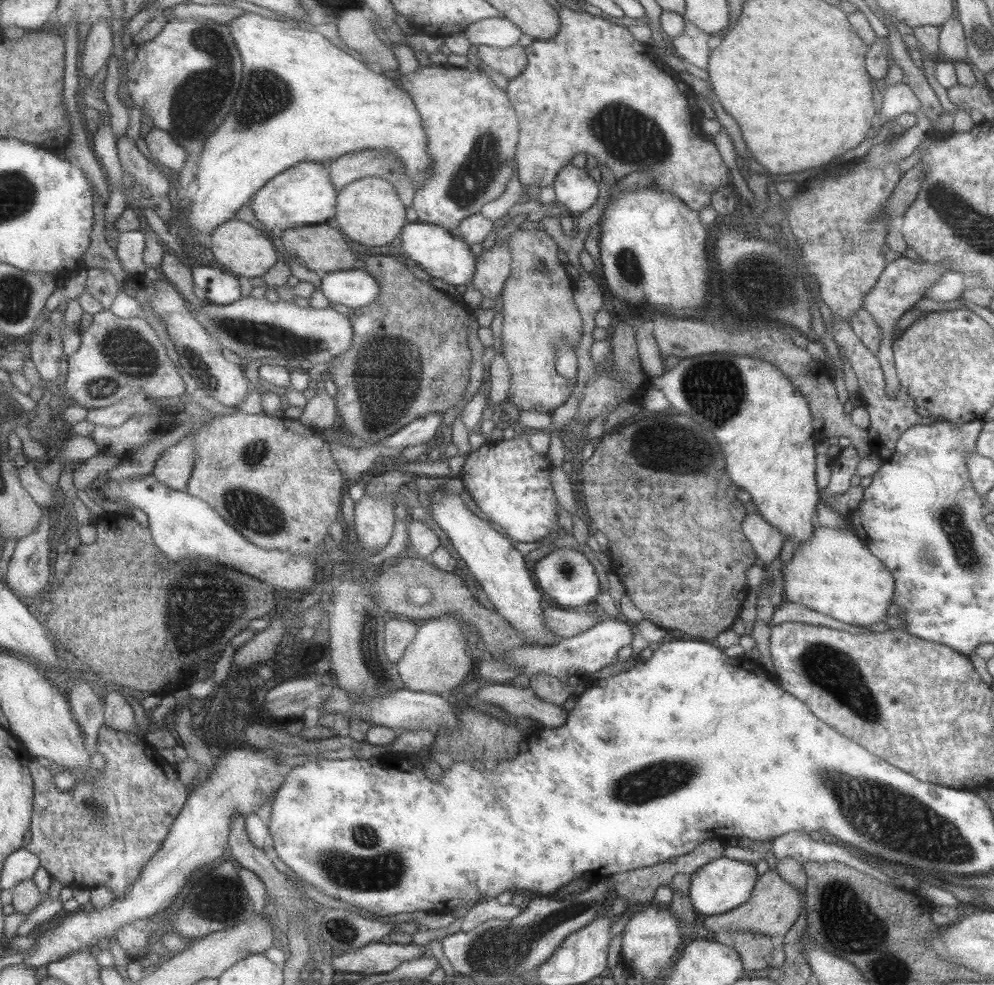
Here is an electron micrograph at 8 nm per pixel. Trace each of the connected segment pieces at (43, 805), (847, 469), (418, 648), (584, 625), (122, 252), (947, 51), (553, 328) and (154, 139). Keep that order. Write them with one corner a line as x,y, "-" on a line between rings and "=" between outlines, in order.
105,723
99,731
99,738
97,743
98,752
105,758
106,765
104,769
96,773
90,779
80,779
79,782
71,790
61,790
56,786
56,780
53,772
45,766
41,766
36,759
30,764
32,775
35,783
35,812
32,818
32,825
30,831
32,832
32,839
26,845
26,848
34,852
41,859
42,866
49,872
50,880
57,880
64,886
77,886
81,888
81,883
85,886
97,887
105,886
114,891
114,899
124,898
127,893
138,882
138,878
142,875
146,864
154,858
155,854
161,850
164,840
169,836
171,829
174,826
175,819
182,813
183,807
191,793
190,788
181,782
179,772
175,772
174,764
169,764
158,751
150,746
144,738
141,738
135,731
117,730
=
853,445
840,449
830,460
831,477
828,486
820,490
820,499
841,495
850,488
850,478
856,474
859,459
=
453,614
419,622
414,639
406,648
402,658
396,662
396,669
405,688
415,692
447,696
451,689
462,683
472,665
469,645
463,636
466,631
467,624
=
545,608
543,610
543,625
547,627
554,636
558,638
569,638
591,628
591,626
595,626
595,624
605,620
606,616
603,615
599,610
596,612
589,612
583,608
585,612
569,612
569,610
563,610
563,608
=
137,229
120,232
118,240
116,251
127,275
131,277
144,275
148,268
145,258
146,234
=
953,15
941,25
938,34
939,55
945,61
963,61
966,62
967,52
964,40
963,28
957,21
957,16
=
539,223
539,231
517,229
509,234
508,249
511,255
510,276
502,286
502,331
500,333
502,355
505,357
511,373
511,382
507,398
519,412
521,410
551,414
557,406
563,404
571,394
576,379
567,380
557,374
555,368
556,344
566,342
573,349
582,335
582,320
575,306
572,292
573,282
565,275
564,267
557,260
557,245
=
156,127
146,136
146,145
160,164
180,172
185,166
188,152
171,137
169,132

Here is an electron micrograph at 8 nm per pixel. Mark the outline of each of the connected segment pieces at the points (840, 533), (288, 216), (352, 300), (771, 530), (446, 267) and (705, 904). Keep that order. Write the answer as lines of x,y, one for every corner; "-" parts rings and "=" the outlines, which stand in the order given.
813,517
813,534
807,542
803,544
796,545
797,552
794,552
791,560
786,562
781,568
781,574
783,579
783,592
784,598
791,603
801,604
805,608
809,608
811,611
823,614
824,616
831,617
831,619
837,620
839,623
847,623
850,625
865,626
871,623
882,622
882,618
886,616
886,610
889,605
891,605
891,595
894,589
894,580
891,573
885,568
885,565
863,545
863,542
857,538
856,535
847,532
845,528
839,528
839,530
834,530
833,528
823,527
=
305,161
288,168
254,194
250,206
255,218
274,232
288,228
333,223
338,214
338,188
334,185
329,163
=
359,268
329,272
321,276
320,290
331,305
343,304
354,309
376,299
377,283
=
758,513
749,514
743,518
741,532
745,540
751,544
761,564
769,564
780,555
784,538
777,529
771,523
765,522
=
413,221
407,223
400,232
401,256
411,258
417,266
421,266
429,276
435,276
447,284
464,287
471,282
475,273
475,257
469,245
455,232
450,232
442,226
=
723,856
711,860
690,874
688,899
695,911
705,915
720,915
733,910
748,899
754,887
757,874
755,864
739,862

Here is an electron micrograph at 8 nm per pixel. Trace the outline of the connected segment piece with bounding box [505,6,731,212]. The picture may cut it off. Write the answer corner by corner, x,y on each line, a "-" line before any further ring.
562,6
556,12
559,15
559,30
557,30
557,34
551,36
551,39
547,38
547,40
533,40
530,46
524,47
527,65
517,78
508,80
505,91
511,106
518,116
519,137
517,137
514,160
516,161
517,179
523,189
523,193
527,193
531,186
539,188
549,186
553,182
556,172
563,165
569,163
574,154
583,152
586,156
594,156
597,159
597,163
605,164
611,170
616,180
619,180
632,170
649,171
654,178
653,187
659,187
674,194
691,210
698,212
700,208
710,204
710,194
714,191
714,188
730,186
731,183
730,177
727,176
727,167
721,161
716,147
712,142
704,138
700,129
699,120
701,119
701,113
695,105
695,93
687,84
681,81
678,73
661,62
661,59
655,55
651,46
637,42
624,26
611,24
611,22
605,21
603,18
592,16
585,12
569,10
565,6

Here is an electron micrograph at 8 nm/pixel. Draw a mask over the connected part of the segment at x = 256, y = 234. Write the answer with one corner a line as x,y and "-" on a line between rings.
235,218
223,222
212,232
208,250
221,267
228,269
234,275
247,278
265,277
267,272
270,272
271,268
282,259
275,244
266,233

